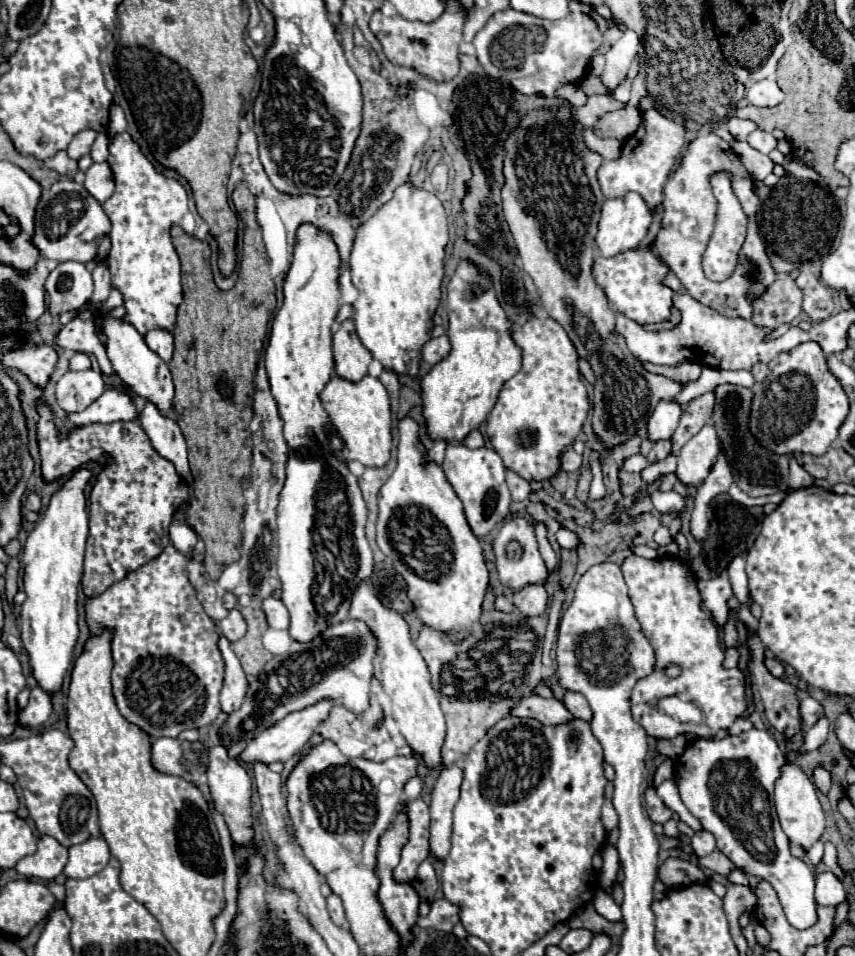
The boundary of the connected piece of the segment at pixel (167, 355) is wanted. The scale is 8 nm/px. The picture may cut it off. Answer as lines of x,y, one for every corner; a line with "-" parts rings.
155,329
145,335
145,341
147,341
147,347
151,351
155,351
165,363
171,361
171,357
173,357
173,335
171,333

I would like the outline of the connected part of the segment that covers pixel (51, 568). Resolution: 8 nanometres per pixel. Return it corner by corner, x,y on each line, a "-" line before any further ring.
79,467
61,483
23,547
23,589
27,593
27,601
21,607
21,639
29,653
37,683
49,693
61,689
79,635
77,587
83,573
83,555
89,537
85,489
91,477
91,469

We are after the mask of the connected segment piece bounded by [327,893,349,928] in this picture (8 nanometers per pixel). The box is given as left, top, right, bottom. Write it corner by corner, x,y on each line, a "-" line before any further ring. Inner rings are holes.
331,893
331,895
327,897
327,909
329,909
329,915
331,915
331,919
333,919
333,923
335,923
335,925
349,928
347,917
345,917
345,909
343,909
343,901
339,901
339,897
337,897
335,893

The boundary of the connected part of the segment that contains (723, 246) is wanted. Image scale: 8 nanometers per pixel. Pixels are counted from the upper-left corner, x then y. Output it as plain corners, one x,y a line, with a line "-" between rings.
713,173
711,175
711,187
718,202
717,217
715,217
715,231
711,235
711,241
703,253
703,271
707,279
711,281
725,281
731,277
731,273
737,267
739,261
739,249
743,247
743,241
747,237
747,215
733,192
733,177
731,173

